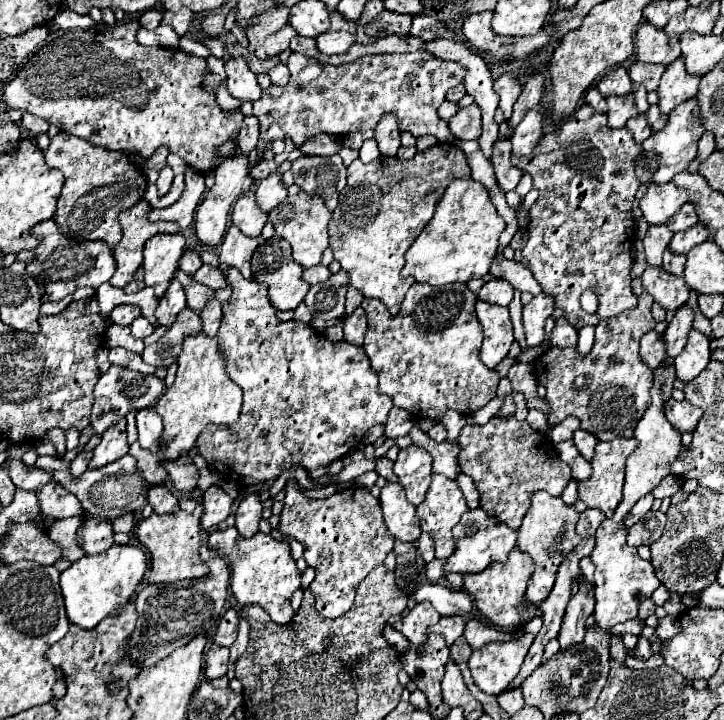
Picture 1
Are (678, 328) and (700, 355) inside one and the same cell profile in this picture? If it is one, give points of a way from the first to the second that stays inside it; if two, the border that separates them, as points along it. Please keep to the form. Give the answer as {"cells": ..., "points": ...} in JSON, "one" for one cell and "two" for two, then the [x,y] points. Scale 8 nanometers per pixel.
{"cells":"two","points":[[672,362],[684,349],[688,334],[693,327]]}

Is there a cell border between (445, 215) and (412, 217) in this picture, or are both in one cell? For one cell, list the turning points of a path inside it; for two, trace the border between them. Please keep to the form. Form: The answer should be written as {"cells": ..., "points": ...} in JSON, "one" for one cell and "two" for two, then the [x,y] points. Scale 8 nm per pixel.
{"cells":"two","points":[[405,256],[412,242],[422,233],[426,224],[434,216],[436,204],[442,197],[445,187],[448,187],[452,180],[459,178]]}

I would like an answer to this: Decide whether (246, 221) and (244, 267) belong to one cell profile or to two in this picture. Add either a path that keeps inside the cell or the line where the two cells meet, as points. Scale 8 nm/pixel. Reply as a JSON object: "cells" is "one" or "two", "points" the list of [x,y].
{"cells":"two","points":[[230,224],[236,226],[236,228],[239,228],[240,232],[244,233],[244,236],[249,236],[250,238],[261,238]]}

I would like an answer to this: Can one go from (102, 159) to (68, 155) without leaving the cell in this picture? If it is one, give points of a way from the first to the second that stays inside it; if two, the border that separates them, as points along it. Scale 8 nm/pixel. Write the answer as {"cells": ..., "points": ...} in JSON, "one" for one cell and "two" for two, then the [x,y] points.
{"cells":"one","points":[[90,152]]}

